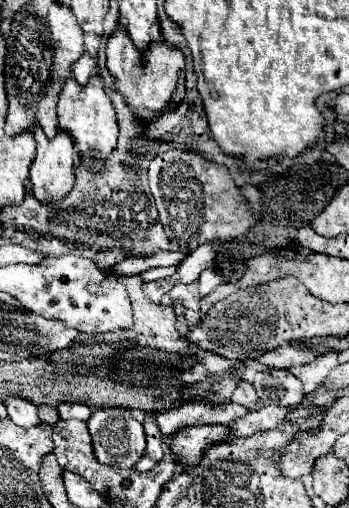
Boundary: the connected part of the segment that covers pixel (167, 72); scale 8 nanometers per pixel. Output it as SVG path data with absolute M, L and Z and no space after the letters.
M118 27L116 33L108 39L106 57L108 73L118 81L116 91L122 93L138 123L152 123L160 113L174 109L184 99L184 55L178 49L168 47L162 37L158 43L150 43L150 47L140 53L124 27Z

